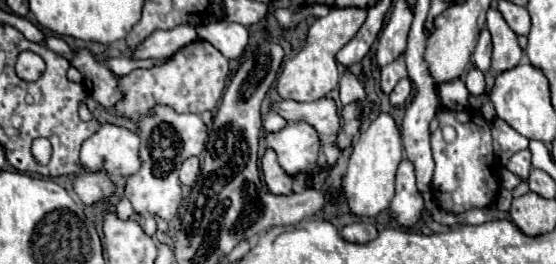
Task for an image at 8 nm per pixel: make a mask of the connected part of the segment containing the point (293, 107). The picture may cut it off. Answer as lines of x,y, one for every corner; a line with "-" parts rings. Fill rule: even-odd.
318,99
314,103
298,103
298,101
272,101
270,109
282,115
288,123
306,121
316,127
322,139
320,149
320,165
332,165
340,157
340,149
334,145
336,133
340,129
340,109
332,99

